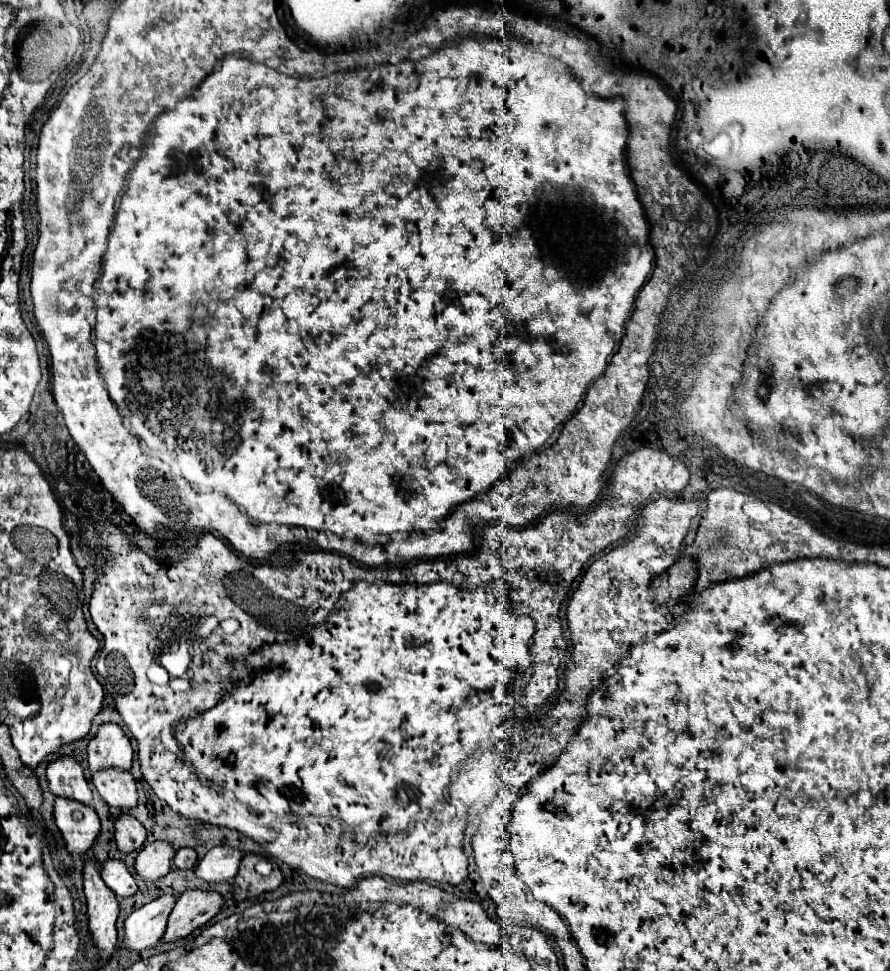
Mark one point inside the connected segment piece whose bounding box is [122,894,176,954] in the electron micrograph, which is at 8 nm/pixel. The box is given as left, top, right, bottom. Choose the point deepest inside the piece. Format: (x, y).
(144, 927)

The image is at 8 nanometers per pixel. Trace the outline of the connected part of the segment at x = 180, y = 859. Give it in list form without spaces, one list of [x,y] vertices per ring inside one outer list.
[[[182,848],[176,852],[174,856],[174,866],[180,868],[180,870],[186,870],[186,868],[194,868],[196,866],[196,850],[192,848]]]

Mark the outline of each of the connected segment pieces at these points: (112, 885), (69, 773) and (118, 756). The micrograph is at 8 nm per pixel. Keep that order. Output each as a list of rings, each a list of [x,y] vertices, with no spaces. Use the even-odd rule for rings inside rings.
[[[108,860],[102,866],[100,876],[102,876],[104,884],[110,890],[114,890],[116,898],[128,898],[128,896],[132,896],[138,890],[134,874],[120,860]]]
[[[58,758],[48,764],[50,792],[60,798],[70,798],[82,804],[92,802],[92,790],[84,778],[82,766],[74,758]]]
[[[102,724],[98,734],[88,744],[88,764],[90,770],[132,768],[132,746],[118,724]]]

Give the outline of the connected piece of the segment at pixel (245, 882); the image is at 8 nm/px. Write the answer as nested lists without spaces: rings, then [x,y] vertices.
[[[244,854],[242,862],[240,862],[240,870],[232,880],[232,896],[234,900],[242,902],[246,898],[254,898],[262,892],[272,892],[282,884],[282,872],[278,866],[272,866],[272,874],[270,876],[260,876],[254,866],[260,860],[260,854]]]

